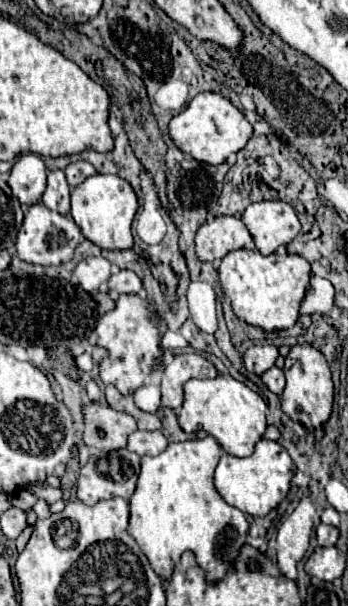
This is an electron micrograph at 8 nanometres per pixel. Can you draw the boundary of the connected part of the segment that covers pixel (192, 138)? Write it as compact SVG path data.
M212 91L198 93L182 113L172 117L168 129L174 145L180 151L190 153L196 161L210 165L220 165L232 153L238 153L252 135L252 125L246 121L242 111L234 107L224 95Z

